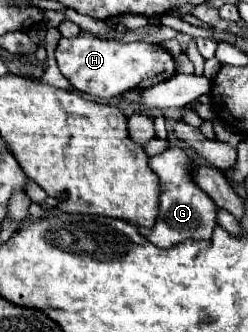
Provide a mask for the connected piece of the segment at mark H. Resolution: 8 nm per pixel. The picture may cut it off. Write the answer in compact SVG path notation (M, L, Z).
M79 34L73 38L61 38L55 56L61 74L71 82L71 86L97 98L113 98L137 88L145 90L175 74L173 56L159 44L147 42L119 42L93 34Z

